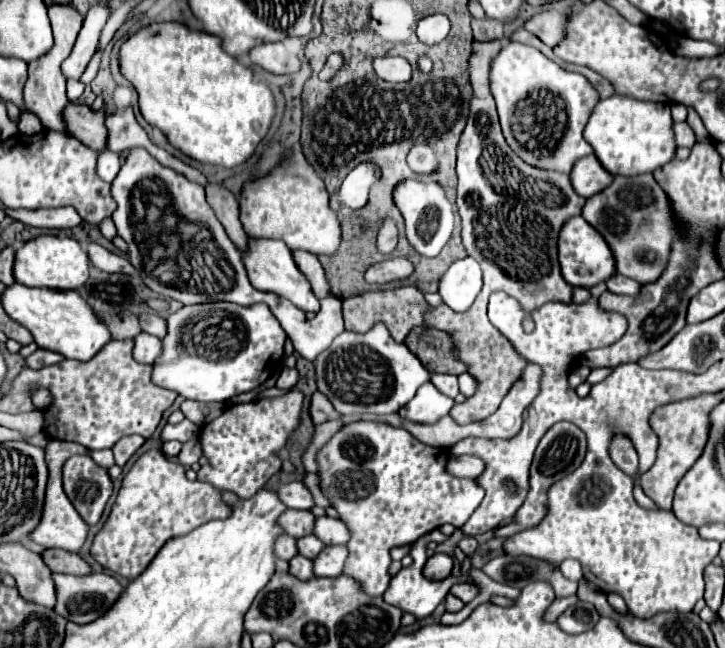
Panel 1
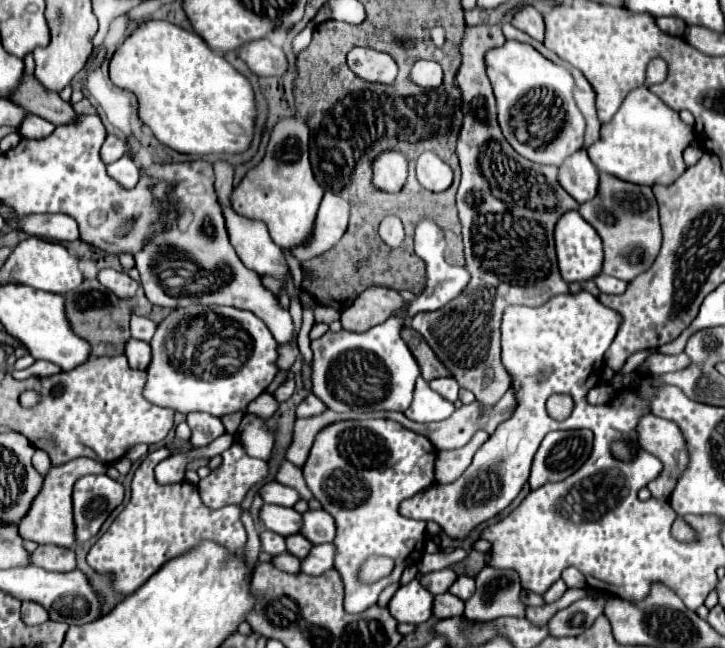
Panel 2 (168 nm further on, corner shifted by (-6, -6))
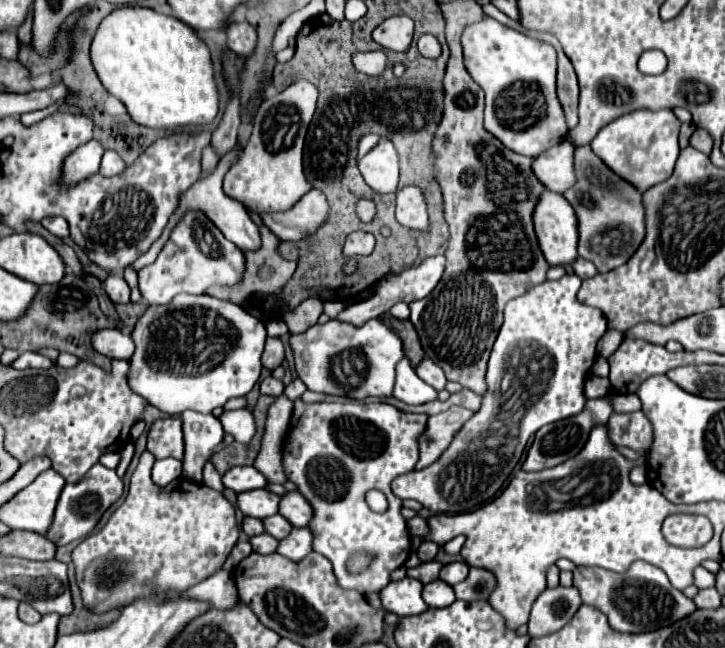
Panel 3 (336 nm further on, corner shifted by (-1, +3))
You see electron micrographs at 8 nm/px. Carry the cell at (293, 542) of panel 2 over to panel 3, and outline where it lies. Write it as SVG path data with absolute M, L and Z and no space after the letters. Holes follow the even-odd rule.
M275 514L275 516L271 516L271 518L265 518L263 524L265 524L267 534L271 534L271 536L277 538L277 540L283 540L283 538L289 536L289 532L293 530L293 526L291 526L281 514Z

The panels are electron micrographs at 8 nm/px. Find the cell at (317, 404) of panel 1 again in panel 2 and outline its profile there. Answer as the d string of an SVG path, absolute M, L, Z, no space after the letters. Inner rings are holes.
M308 395L298 407L296 407L296 417L312 417L312 415L318 415L326 409L326 405L316 397L316 395Z

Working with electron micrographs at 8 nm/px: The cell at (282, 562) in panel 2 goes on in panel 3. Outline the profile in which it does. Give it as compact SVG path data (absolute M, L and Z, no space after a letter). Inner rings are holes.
M269 534L253 536L253 538L251 538L251 546L253 546L253 552L259 552L259 554L273 554L273 552L277 552L279 540L275 540L275 538L269 536Z

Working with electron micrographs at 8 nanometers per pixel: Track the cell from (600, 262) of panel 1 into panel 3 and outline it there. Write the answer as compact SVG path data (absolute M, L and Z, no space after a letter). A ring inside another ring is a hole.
M543 194L535 208L535 232L549 266L573 264L579 258L579 222L563 194Z

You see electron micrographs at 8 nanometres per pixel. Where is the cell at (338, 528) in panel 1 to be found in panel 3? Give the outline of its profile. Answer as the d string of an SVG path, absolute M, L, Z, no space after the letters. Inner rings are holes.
M287 492L281 498L279 514L285 516L295 528L307 528L309 522L313 520L311 504L307 504L303 494L299 494L299 492Z

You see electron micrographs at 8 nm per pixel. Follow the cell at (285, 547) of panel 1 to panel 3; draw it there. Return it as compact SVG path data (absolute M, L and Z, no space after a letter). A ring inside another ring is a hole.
M245 518L241 522L241 530L251 538L251 536L259 536L259 534L265 534L265 526L263 526L263 520L259 518Z

